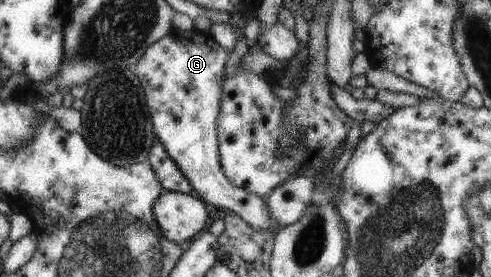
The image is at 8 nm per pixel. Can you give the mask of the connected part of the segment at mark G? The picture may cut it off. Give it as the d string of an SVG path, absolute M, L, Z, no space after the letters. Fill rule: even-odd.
M172 28L162 39L155 41L134 65L132 72L141 81L145 91L145 99L151 111L151 120L157 139L162 142L166 153L177 163L187 180L200 197L208 205L226 209L239 215L254 229L271 231L277 234L282 227L271 216L265 198L248 193L242 188L232 185L223 172L218 139L218 116L223 96L223 85L228 53L212 38L210 33L200 33L195 29L182 31Z

